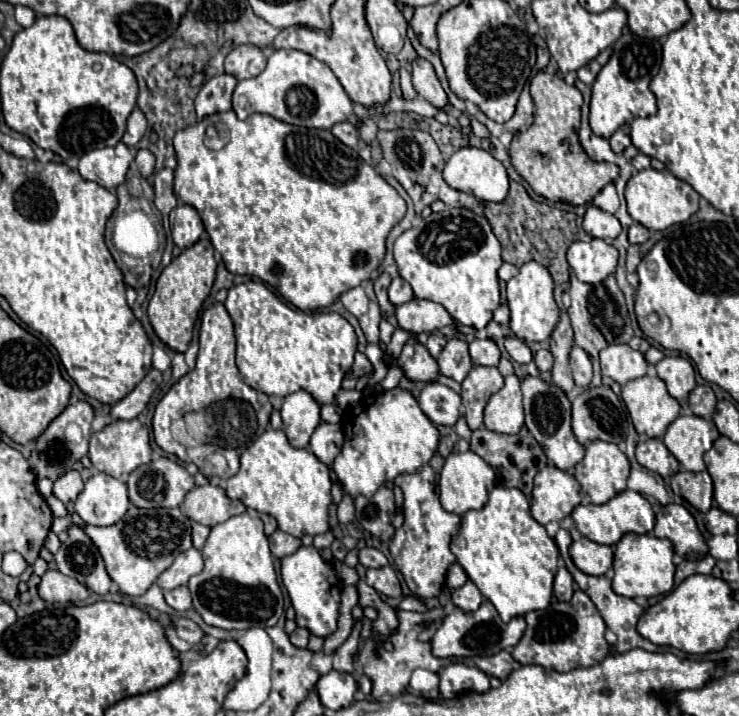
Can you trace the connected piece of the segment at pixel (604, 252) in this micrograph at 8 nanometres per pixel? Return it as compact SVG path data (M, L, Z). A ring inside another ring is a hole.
M599 238L591 242L573 242L567 252L567 262L581 282L597 284L615 270L617 250Z

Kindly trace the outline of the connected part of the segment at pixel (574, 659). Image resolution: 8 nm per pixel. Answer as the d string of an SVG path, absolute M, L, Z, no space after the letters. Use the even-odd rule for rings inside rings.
M579 588L569 602L555 602L545 608L545 630L543 612L529 612L525 614L525 620L527 628L523 632L523 638L513 648L513 658L519 664L539 664L557 672L569 672L579 666L593 666L609 654L609 644L603 636L605 622L591 598Z

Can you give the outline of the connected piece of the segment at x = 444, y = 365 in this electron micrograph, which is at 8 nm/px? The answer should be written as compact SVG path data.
M449 340L443 352L437 356L439 372L455 382L463 382L463 378L471 370L471 358L467 352L467 342L463 340Z

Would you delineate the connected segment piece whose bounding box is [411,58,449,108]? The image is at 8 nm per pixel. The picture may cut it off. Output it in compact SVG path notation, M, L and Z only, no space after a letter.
M417 58L413 62L413 72L411 74L415 74L413 76L415 90L429 104L433 104L435 108L445 108L449 104L449 98L447 98L447 94L445 94L445 90L443 90L443 86L441 86L441 82L439 82L439 78L437 78L437 74L435 74L435 70L433 70L429 60Z

